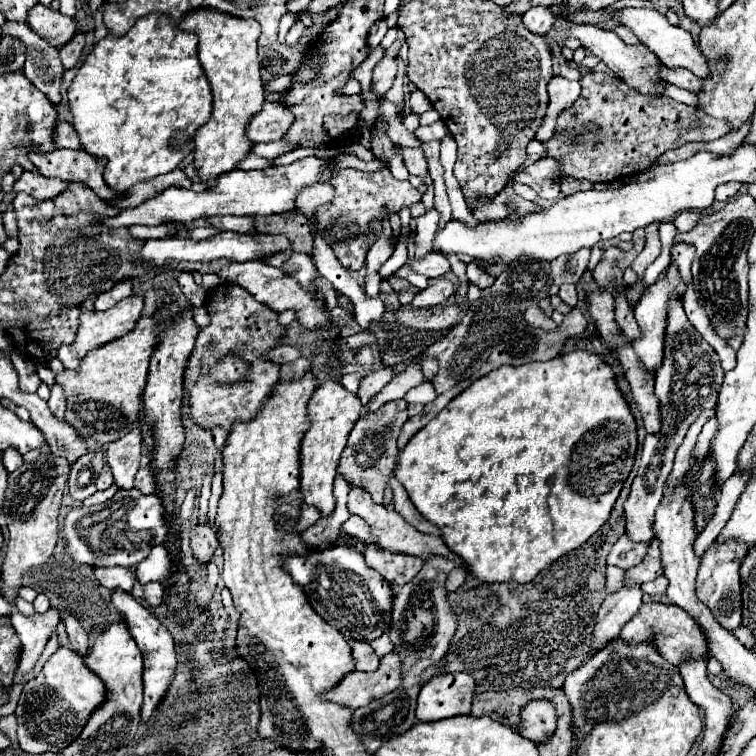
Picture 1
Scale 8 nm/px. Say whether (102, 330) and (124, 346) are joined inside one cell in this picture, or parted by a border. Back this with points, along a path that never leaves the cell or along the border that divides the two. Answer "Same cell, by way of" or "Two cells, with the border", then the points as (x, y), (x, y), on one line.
Two cells, with the border (80, 363), (80, 360), (91, 349), (97, 348), (99, 345), (109, 344), (109, 341), (125, 336), (125, 333), (133, 329), (136, 322), (142, 316)

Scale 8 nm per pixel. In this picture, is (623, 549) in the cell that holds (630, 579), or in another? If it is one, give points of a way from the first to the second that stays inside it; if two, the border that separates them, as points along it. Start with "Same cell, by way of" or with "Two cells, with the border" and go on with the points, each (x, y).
Two cells, with the border (624, 570), (634, 568), (634, 566), (640, 565), (645, 560), (646, 554), (648, 553), (649, 547), (651, 546), (651, 542)

